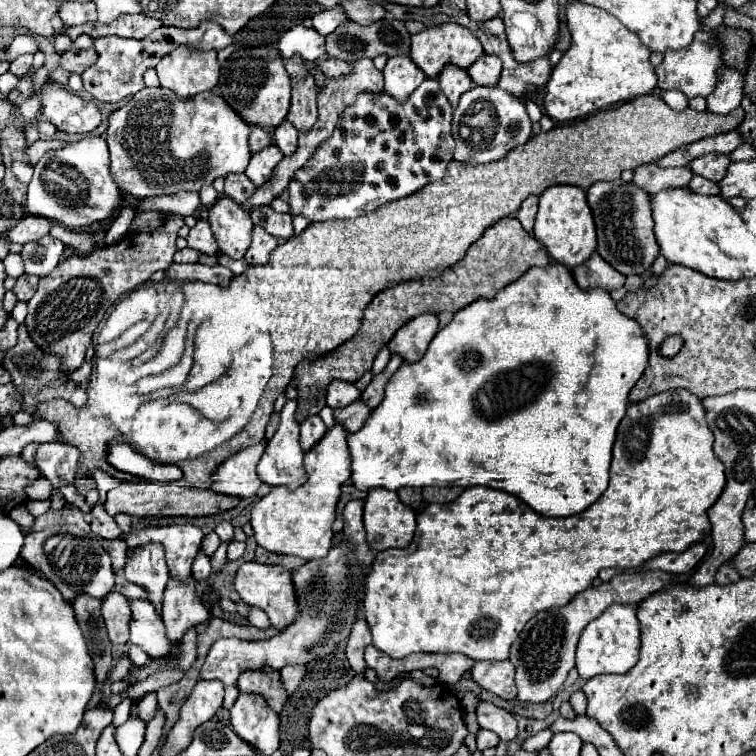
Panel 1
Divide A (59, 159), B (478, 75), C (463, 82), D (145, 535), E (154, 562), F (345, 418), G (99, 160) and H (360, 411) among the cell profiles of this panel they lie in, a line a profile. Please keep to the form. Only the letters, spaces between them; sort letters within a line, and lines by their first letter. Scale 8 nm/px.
A G
B
C
D
E
F H

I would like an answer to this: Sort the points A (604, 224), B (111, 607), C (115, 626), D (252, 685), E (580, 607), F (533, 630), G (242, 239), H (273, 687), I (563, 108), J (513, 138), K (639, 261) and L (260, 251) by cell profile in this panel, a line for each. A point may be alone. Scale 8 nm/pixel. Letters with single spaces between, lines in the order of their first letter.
A K
B C
D H
E F
G
I
J
L

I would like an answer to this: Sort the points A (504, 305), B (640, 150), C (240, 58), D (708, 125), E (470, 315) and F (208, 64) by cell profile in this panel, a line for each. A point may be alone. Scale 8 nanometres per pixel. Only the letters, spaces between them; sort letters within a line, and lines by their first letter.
A E
B D
C
F

